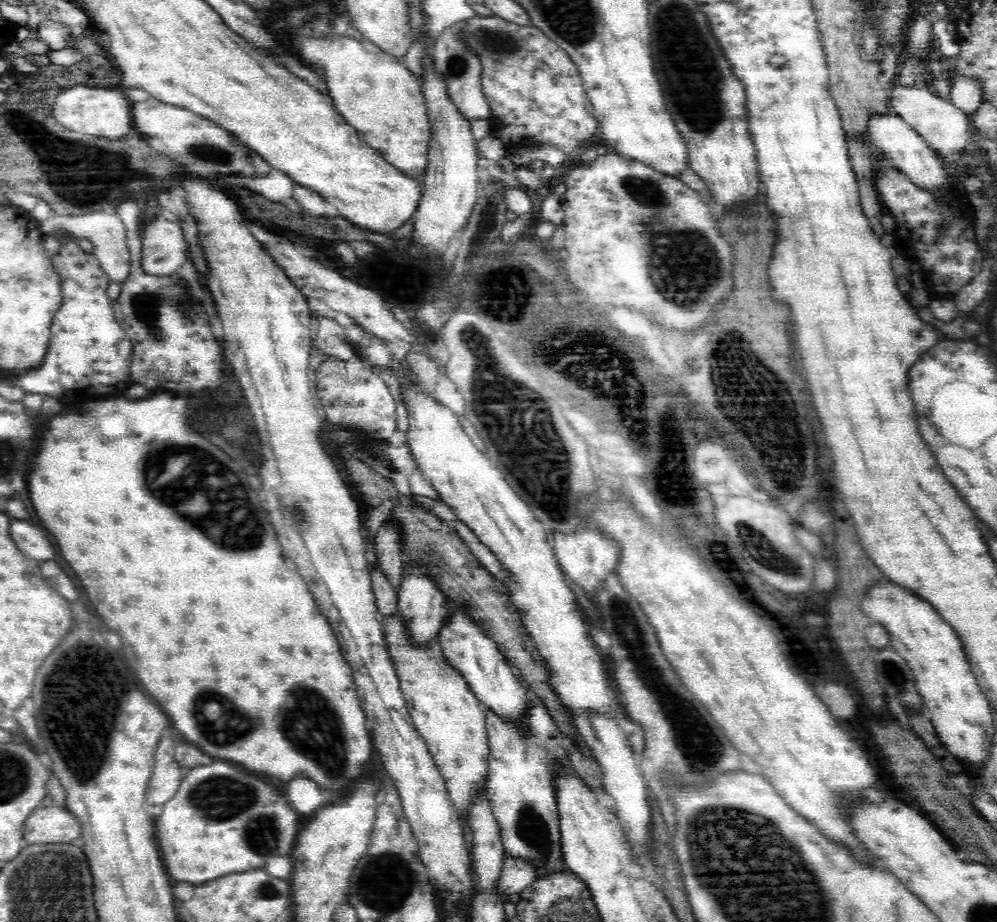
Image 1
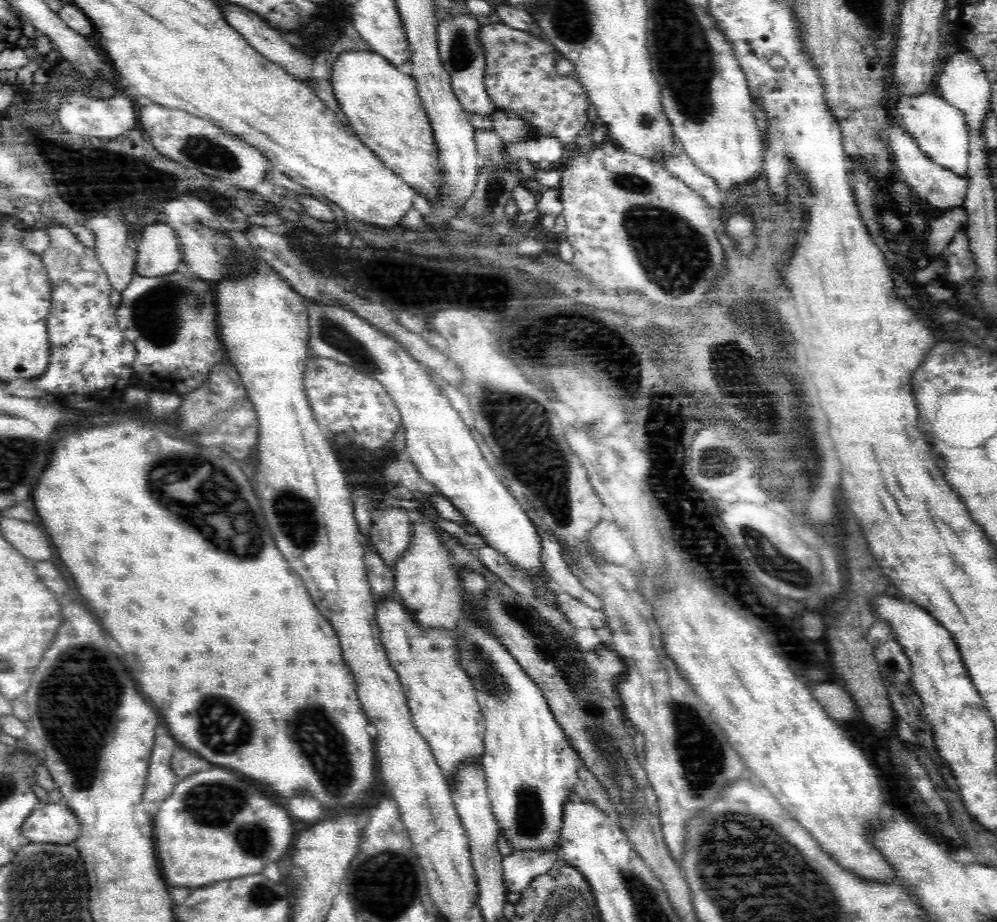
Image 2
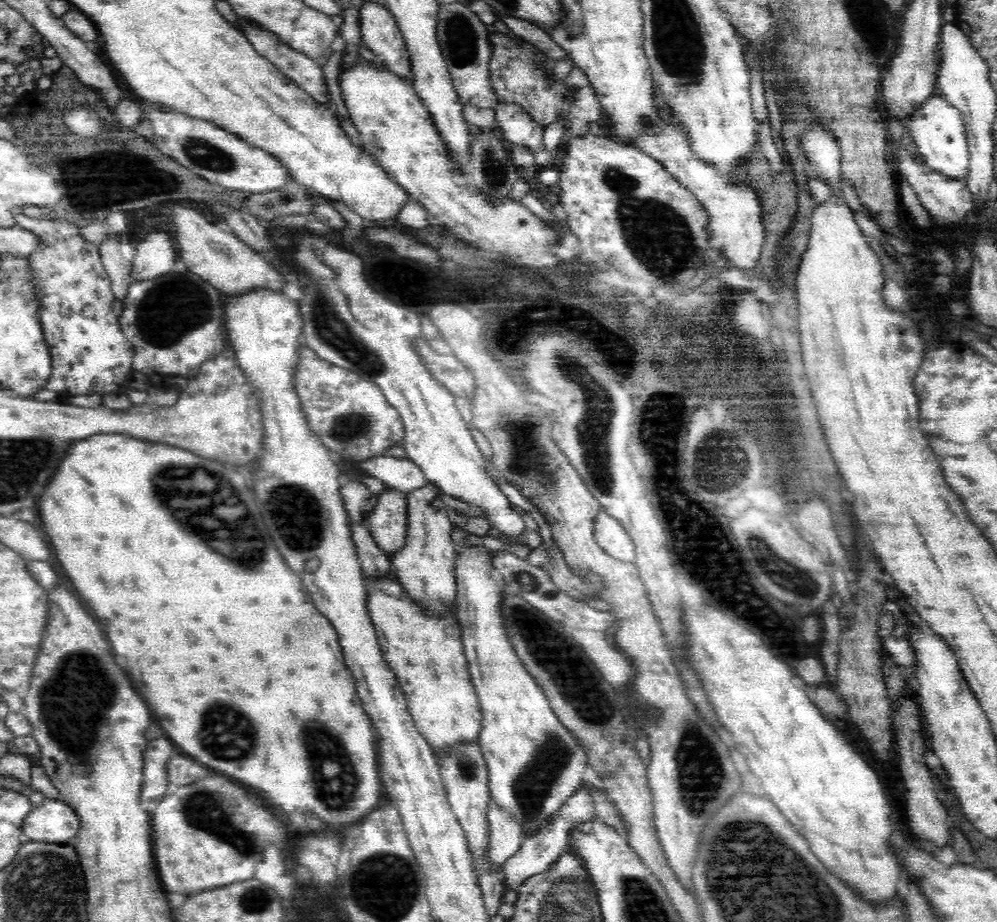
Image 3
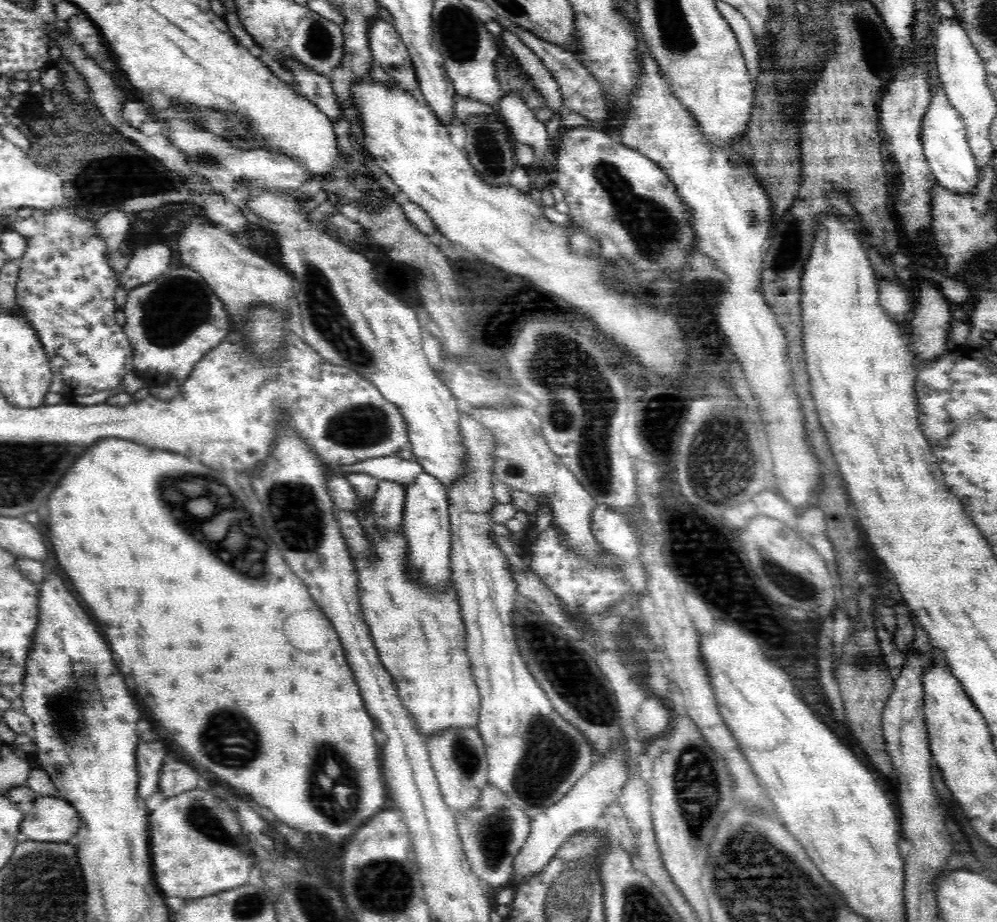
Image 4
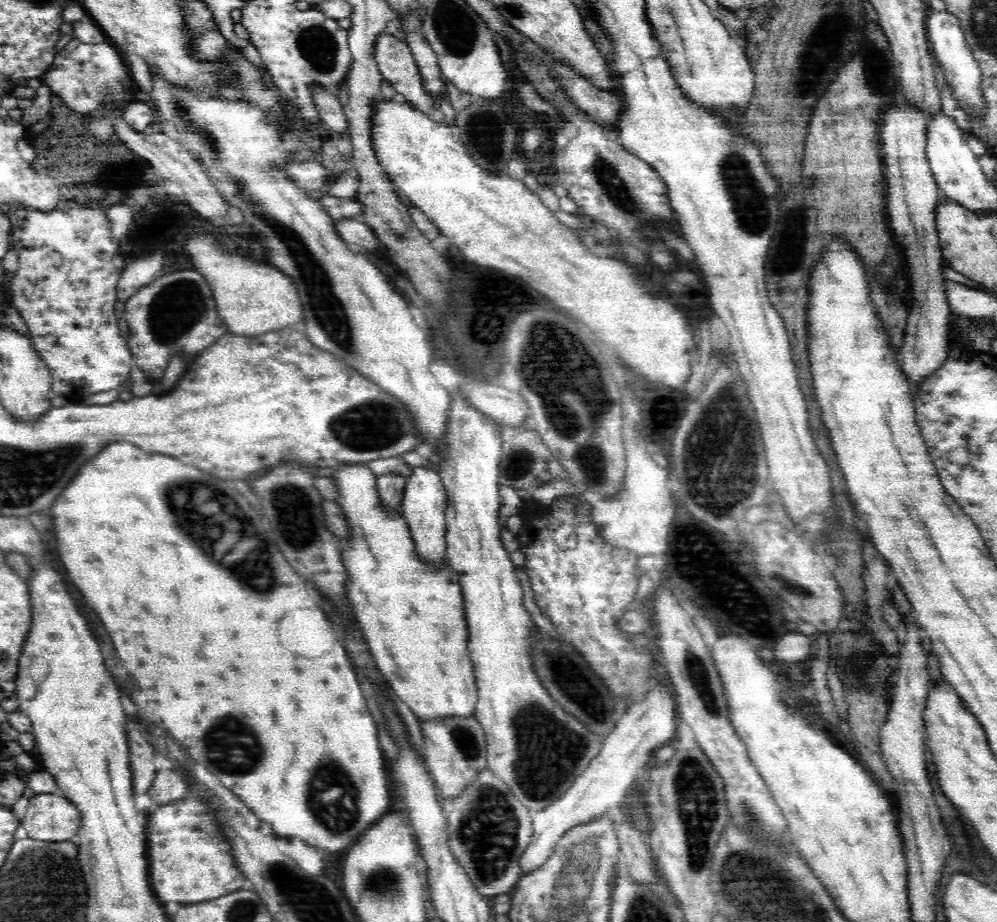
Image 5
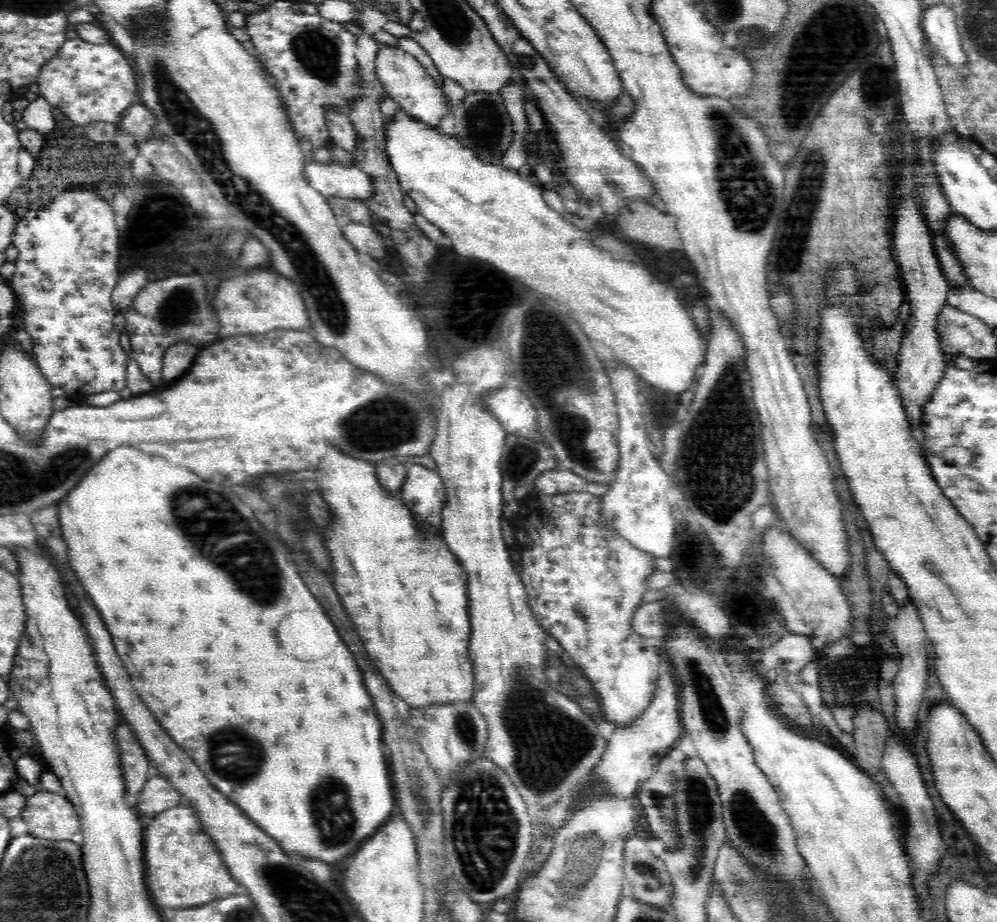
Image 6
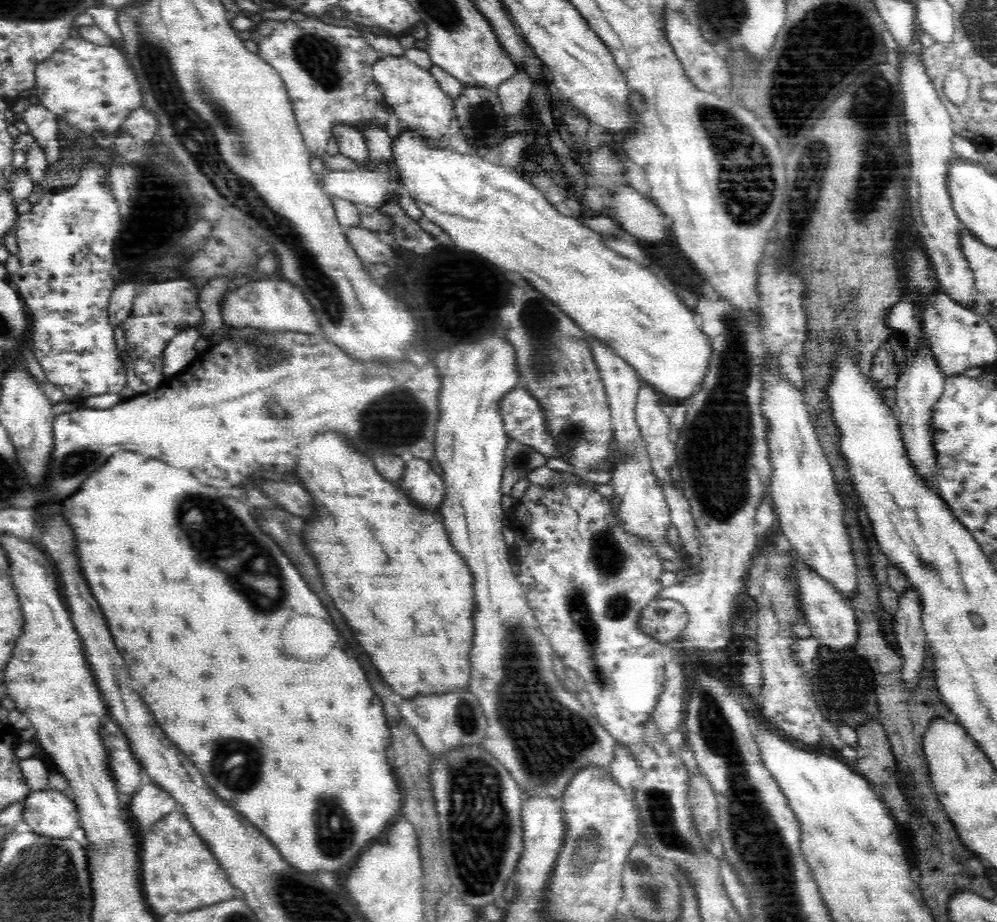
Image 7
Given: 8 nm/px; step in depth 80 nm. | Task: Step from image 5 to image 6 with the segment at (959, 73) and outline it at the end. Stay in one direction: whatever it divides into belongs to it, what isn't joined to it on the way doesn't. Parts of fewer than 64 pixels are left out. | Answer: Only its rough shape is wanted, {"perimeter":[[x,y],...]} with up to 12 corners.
{"perimeter":[[925,6],[921,26],[932,48],[963,75],[956,13]]}

